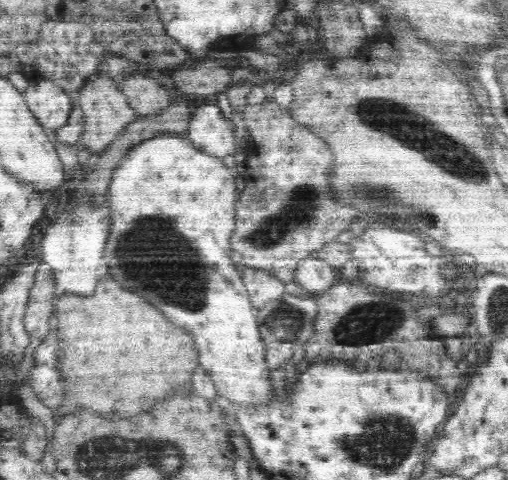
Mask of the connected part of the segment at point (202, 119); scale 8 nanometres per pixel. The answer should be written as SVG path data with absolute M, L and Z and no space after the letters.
M201 105L189 122L187 139L197 150L223 158L237 150L233 123L221 113L217 105Z

